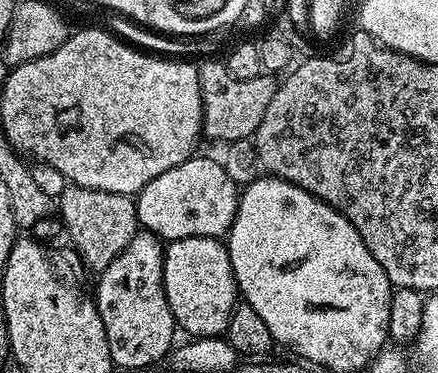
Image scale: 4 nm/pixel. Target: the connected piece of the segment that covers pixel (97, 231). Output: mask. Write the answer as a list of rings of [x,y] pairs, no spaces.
[[[67,185],[56,200],[56,211],[58,215],[62,214],[62,223],[66,226],[71,245],[78,250],[83,265],[93,273],[108,269],[108,265],[124,253],[132,237],[140,231],[138,205],[129,195]]]

